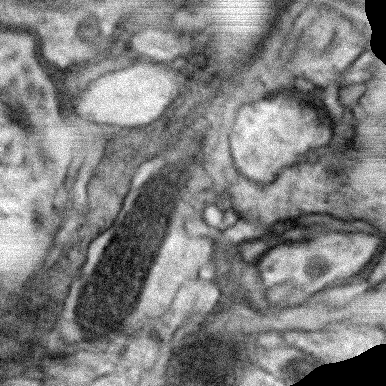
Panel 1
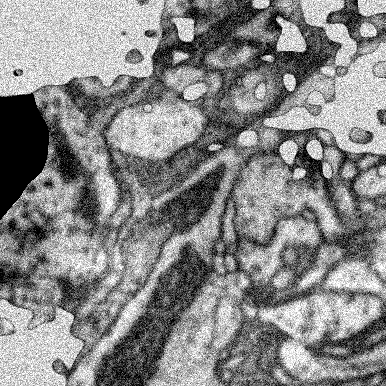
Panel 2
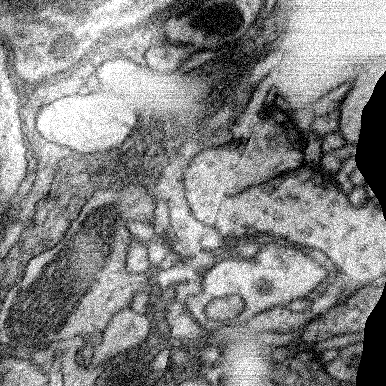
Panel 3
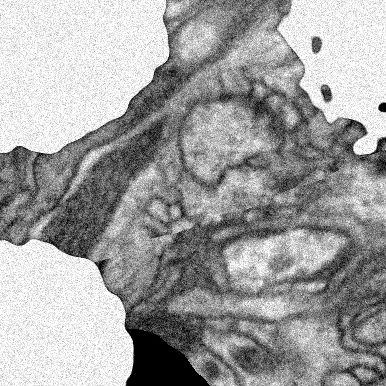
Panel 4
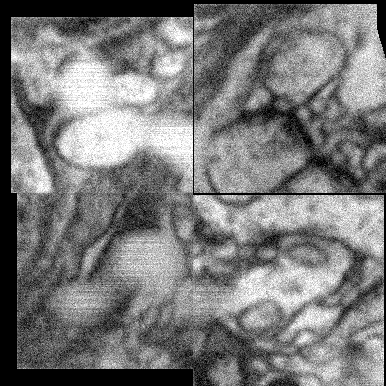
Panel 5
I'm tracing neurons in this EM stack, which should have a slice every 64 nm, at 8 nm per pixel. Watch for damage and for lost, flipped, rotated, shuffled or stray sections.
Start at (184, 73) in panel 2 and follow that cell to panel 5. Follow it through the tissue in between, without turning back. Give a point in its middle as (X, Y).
(132, 89)

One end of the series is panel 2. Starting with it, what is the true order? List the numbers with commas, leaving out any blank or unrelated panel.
2, 4, 1, 3, 5

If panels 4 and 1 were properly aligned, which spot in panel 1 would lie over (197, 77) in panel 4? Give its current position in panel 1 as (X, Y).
(238, 81)

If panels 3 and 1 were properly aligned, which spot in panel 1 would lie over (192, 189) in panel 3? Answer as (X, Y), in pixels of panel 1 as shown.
(238, 147)

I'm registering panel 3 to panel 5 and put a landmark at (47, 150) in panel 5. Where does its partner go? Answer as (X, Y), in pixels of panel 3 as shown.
(25, 122)

